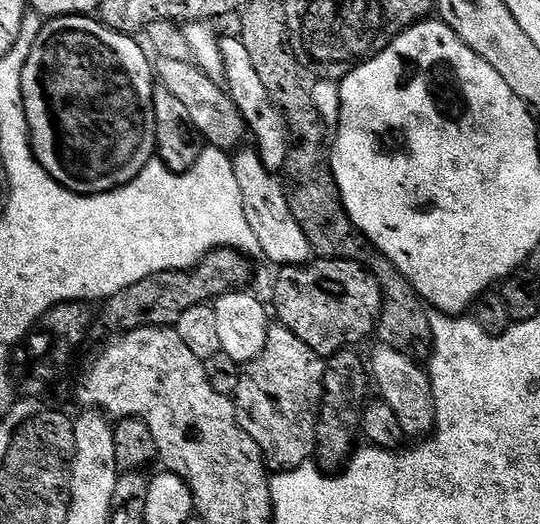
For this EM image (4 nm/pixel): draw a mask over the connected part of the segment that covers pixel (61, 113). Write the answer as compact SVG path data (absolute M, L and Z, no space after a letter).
M77 16L75 18L49 18L45 21L44 26L38 32L38 36L34 40L34 44L30 48L30 56L26 60L26 64L22 68L22 90L20 92L20 101L23 105L25 118L28 121L28 136L32 143L32 153L36 155L37 160L40 161L40 167L43 168L55 182L62 184L67 190L73 190L76 194L105 194L111 190L117 190L119 186L130 184L142 172L142 168L146 168L146 164L153 161L156 154L156 133L154 132L154 112L152 111L152 91L154 89L154 66L150 61L148 63L149 55L146 53L145 47L139 46L136 43L137 39L131 34L119 34L114 32L110 27L105 26L103 22L97 20L92 16Z

